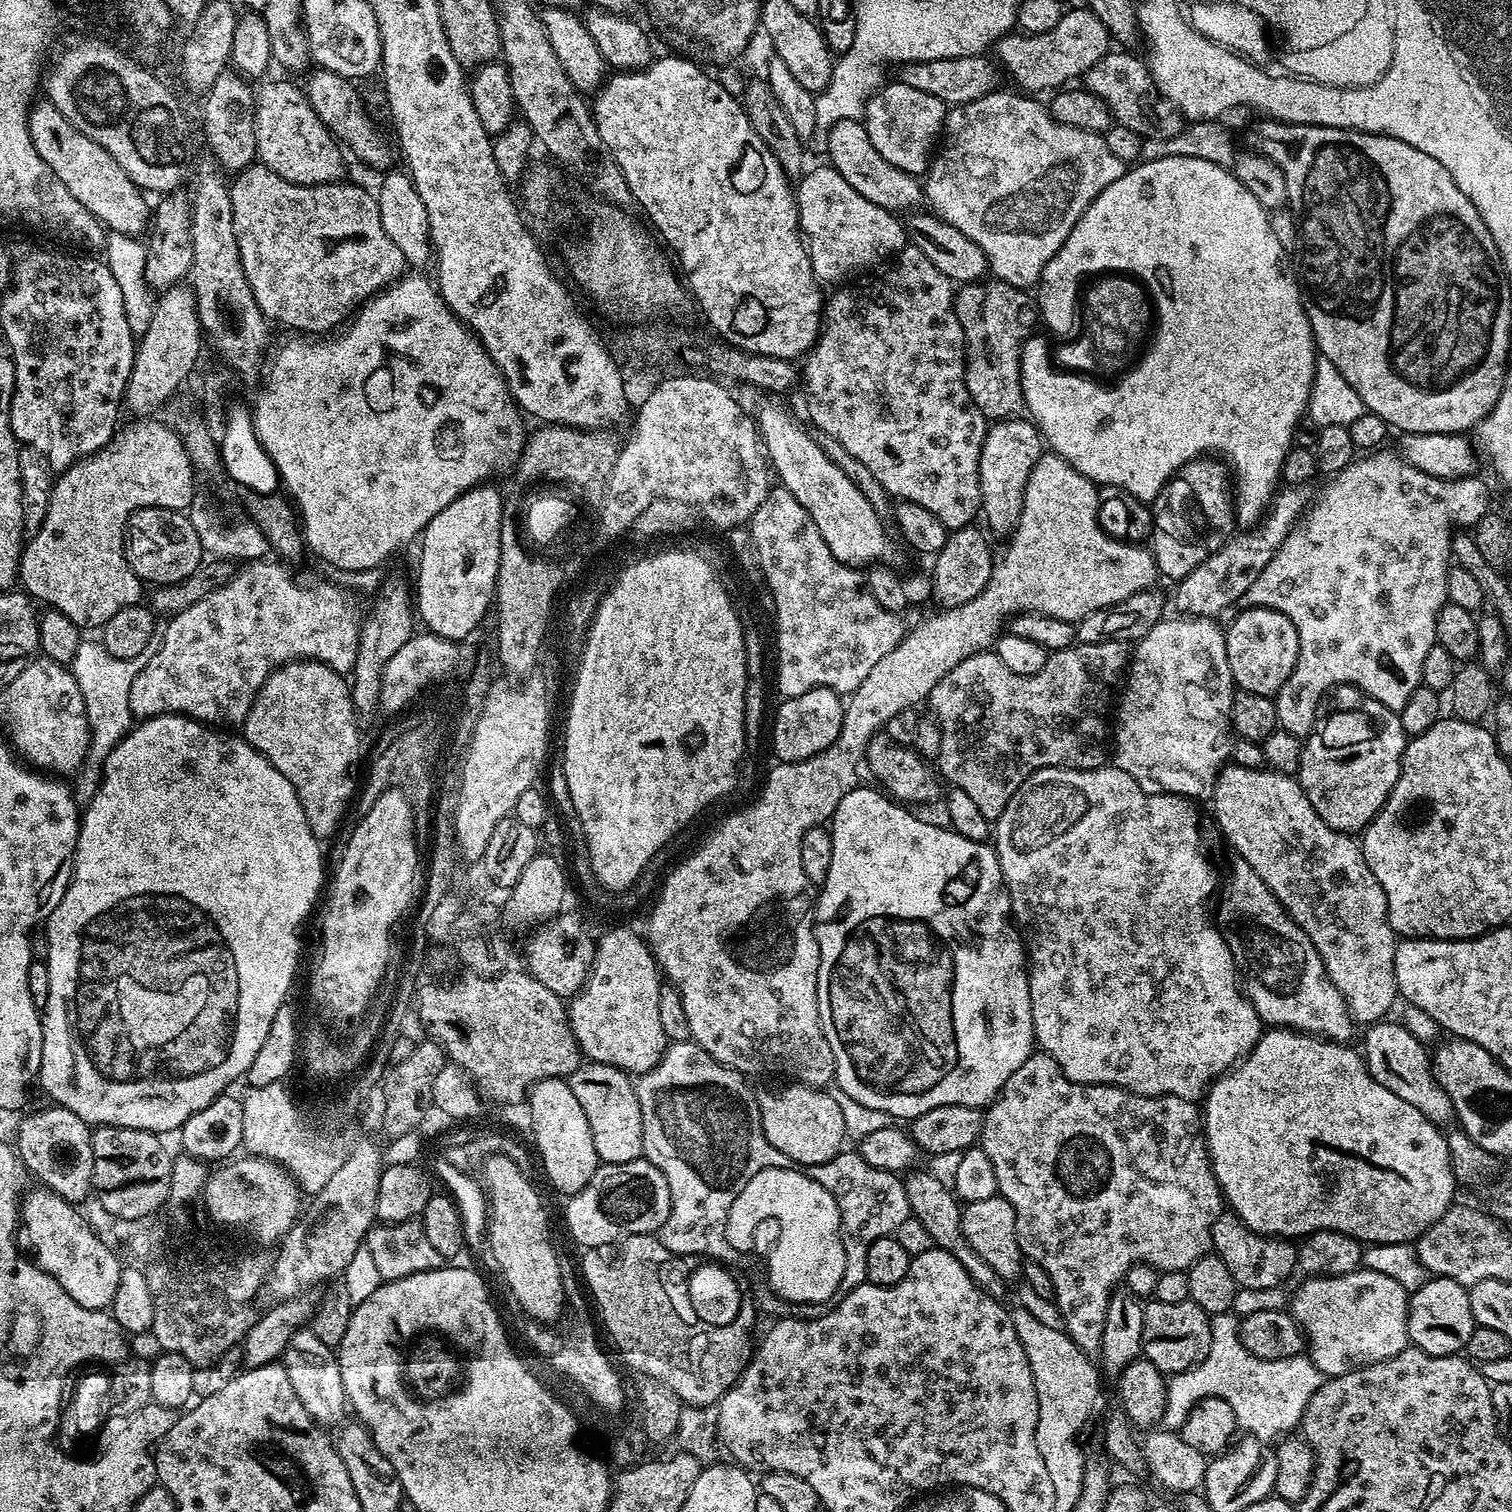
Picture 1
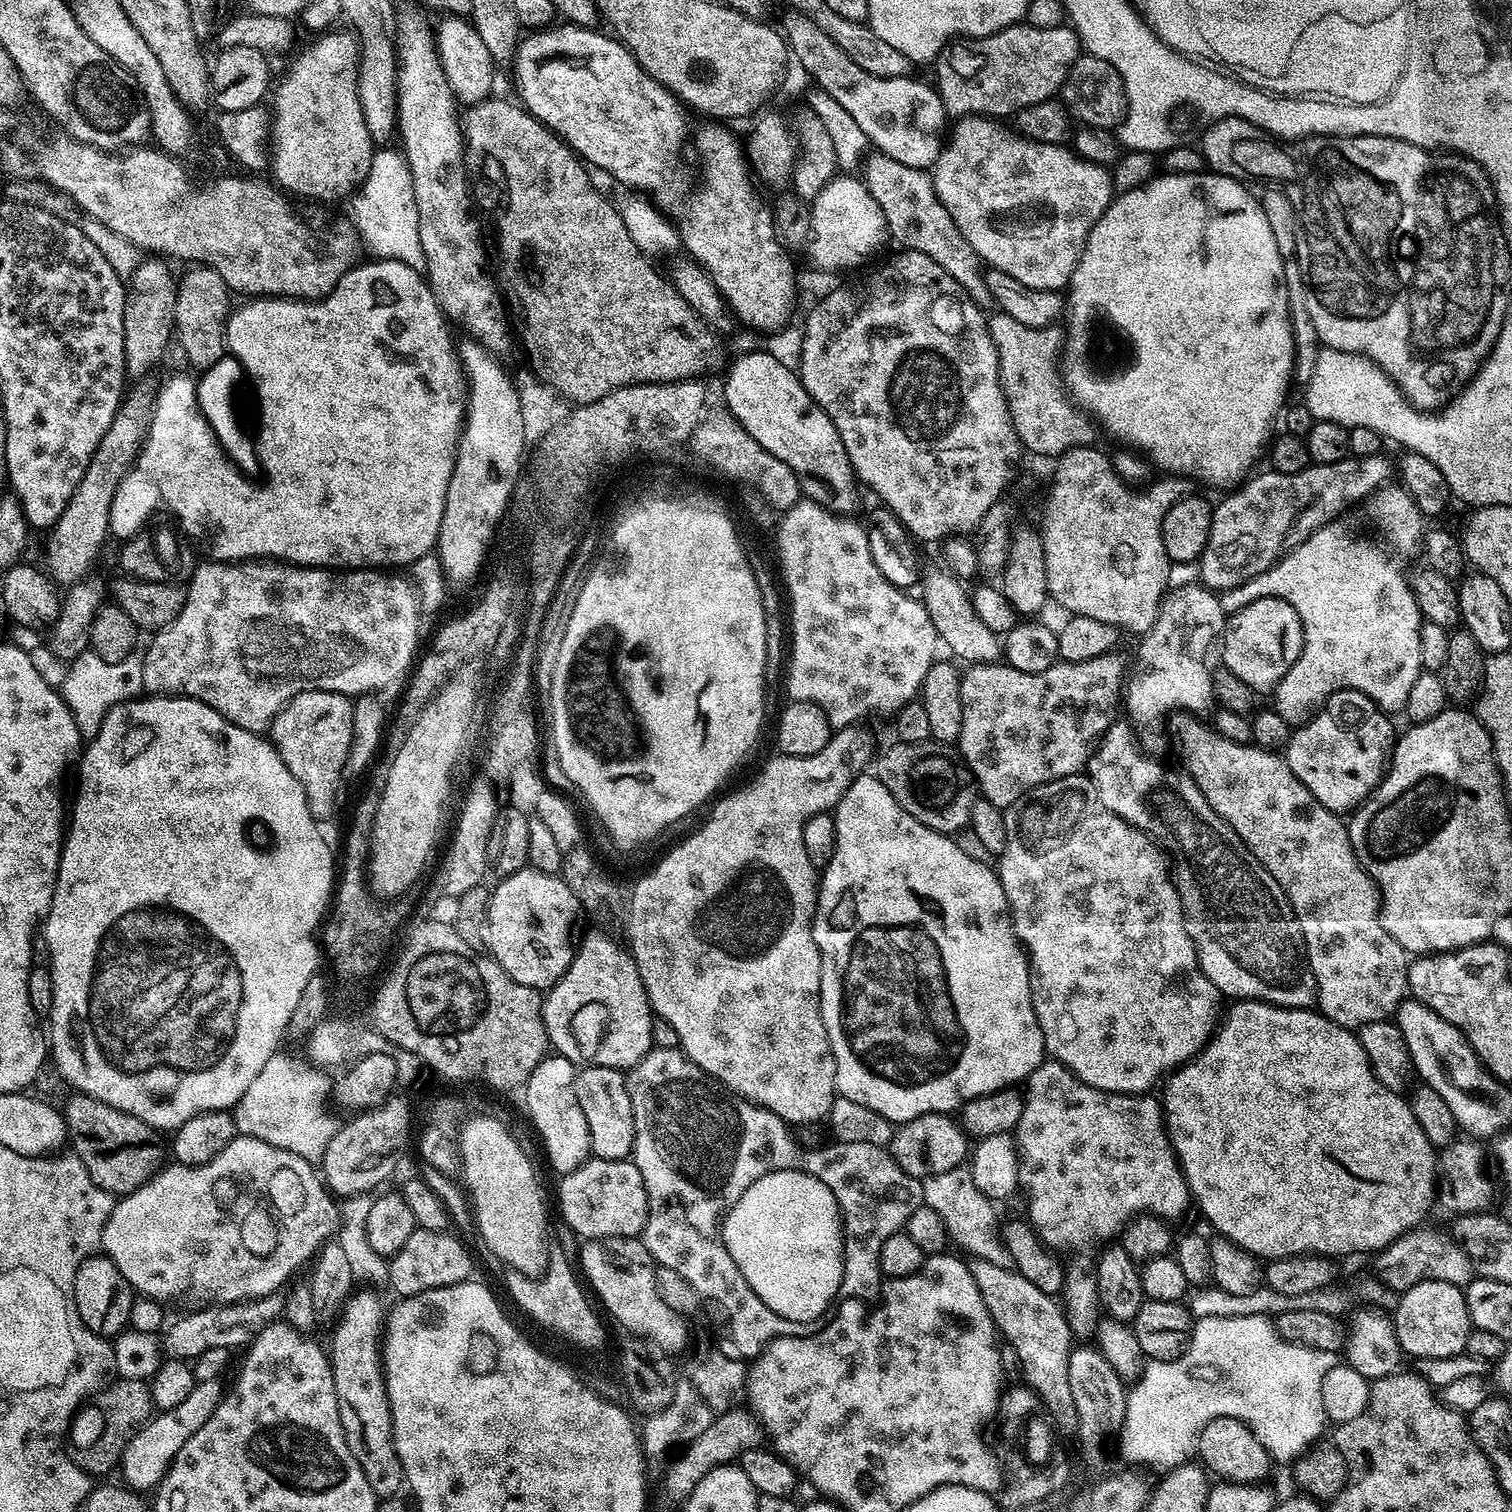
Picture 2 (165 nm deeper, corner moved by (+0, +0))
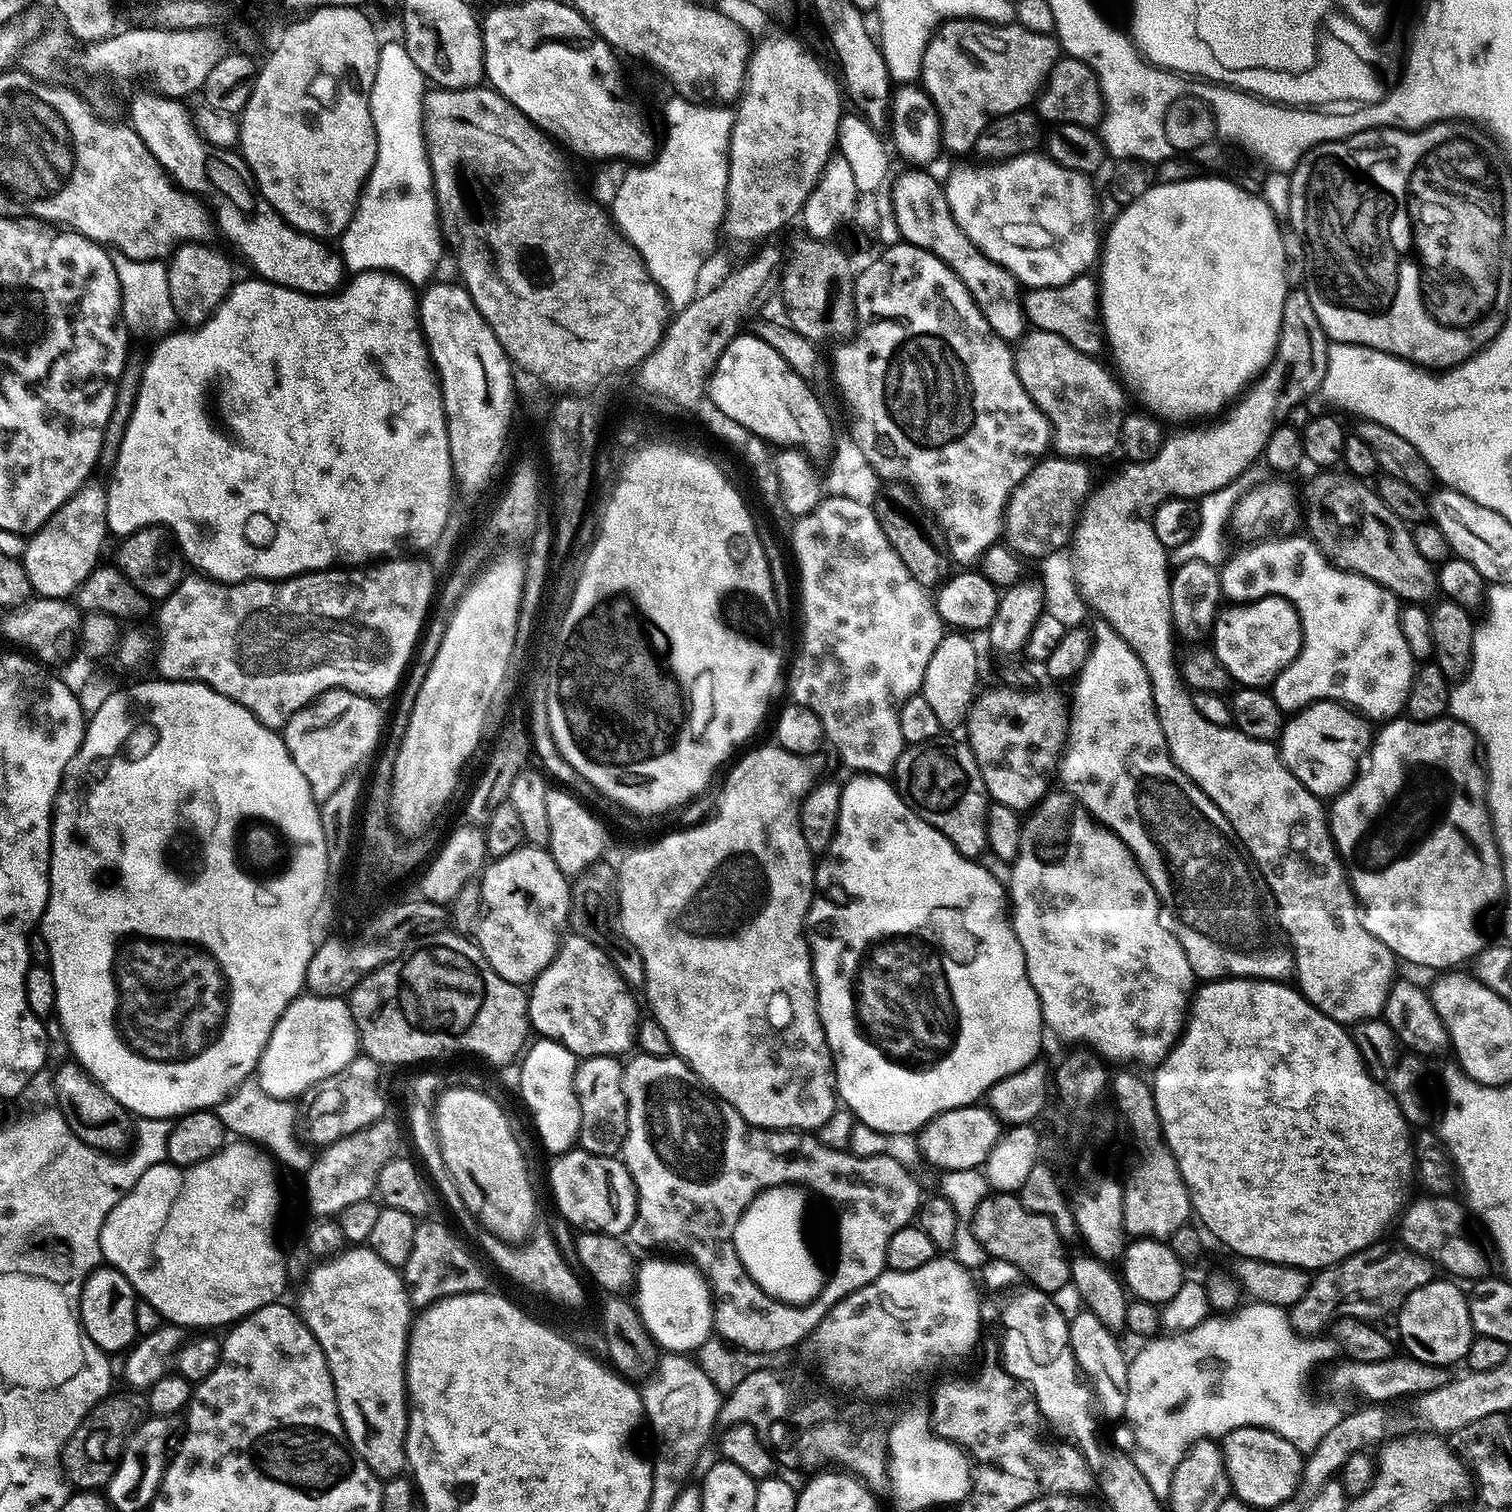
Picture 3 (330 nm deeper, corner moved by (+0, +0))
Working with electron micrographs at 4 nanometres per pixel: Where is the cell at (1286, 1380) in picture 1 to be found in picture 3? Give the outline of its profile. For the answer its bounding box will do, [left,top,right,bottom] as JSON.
[1124,1302,1342,1498]

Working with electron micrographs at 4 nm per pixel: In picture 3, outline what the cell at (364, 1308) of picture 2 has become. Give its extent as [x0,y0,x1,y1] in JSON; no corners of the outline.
[294,1246,414,1478]

